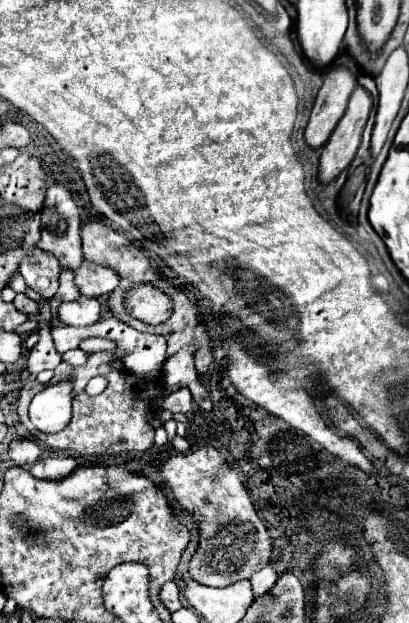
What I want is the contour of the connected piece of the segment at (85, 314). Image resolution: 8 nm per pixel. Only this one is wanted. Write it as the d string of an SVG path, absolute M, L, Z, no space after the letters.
M80 295L76 301L60 303L58 307L58 319L66 325L92 325L102 319L102 305L98 299L90 299Z

